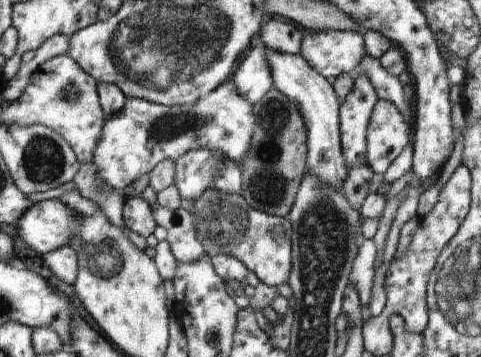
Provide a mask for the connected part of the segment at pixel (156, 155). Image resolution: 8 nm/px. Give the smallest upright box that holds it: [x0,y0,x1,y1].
[93,80,256,192]

